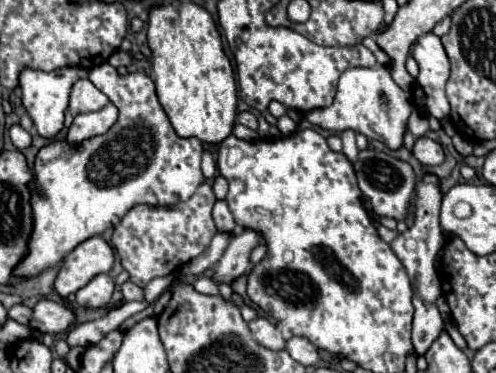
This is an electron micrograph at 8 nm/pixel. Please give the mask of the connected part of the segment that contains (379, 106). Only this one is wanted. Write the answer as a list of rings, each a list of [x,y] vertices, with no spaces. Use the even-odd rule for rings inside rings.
[[[384,66],[372,68],[348,68],[338,80],[338,92],[334,104],[328,108],[312,110],[306,114],[306,120],[318,128],[330,132],[354,130],[356,134],[364,134],[368,140],[380,136],[380,140],[390,148],[398,150],[404,144],[404,134],[408,128],[408,118],[416,110],[412,94],[404,92],[388,74]]]

